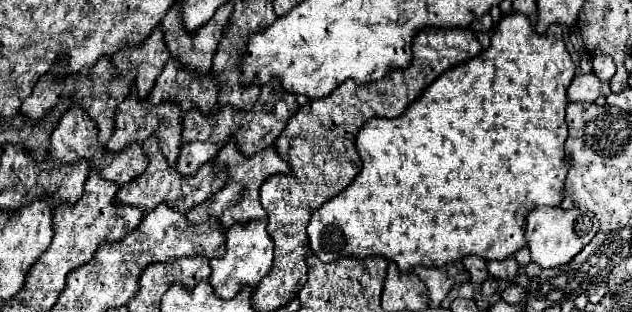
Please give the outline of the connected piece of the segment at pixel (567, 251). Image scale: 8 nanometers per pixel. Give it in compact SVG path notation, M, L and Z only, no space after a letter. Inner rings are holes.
M559 206L535 208L527 216L527 228L525 228L531 260L537 262L541 268L555 268L555 266L563 266L571 262L593 240L597 232L599 232L599 220L593 216L593 212L581 210L581 208L563 210Z

